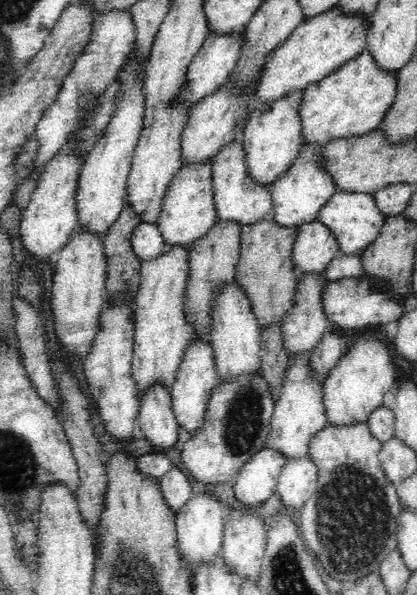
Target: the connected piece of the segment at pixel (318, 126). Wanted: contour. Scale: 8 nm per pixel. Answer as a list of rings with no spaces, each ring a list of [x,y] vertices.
[[[364,50],[323,79],[309,83],[303,99],[303,144],[356,136],[380,128],[399,92],[398,71],[382,69],[374,53]]]

